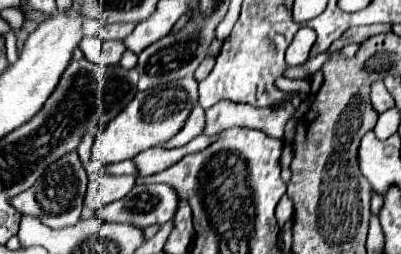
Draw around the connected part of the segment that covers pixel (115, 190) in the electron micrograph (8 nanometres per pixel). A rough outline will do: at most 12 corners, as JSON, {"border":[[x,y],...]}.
{"border":[[88,177],[84,205],[98,209],[122,199],[134,177]]}

